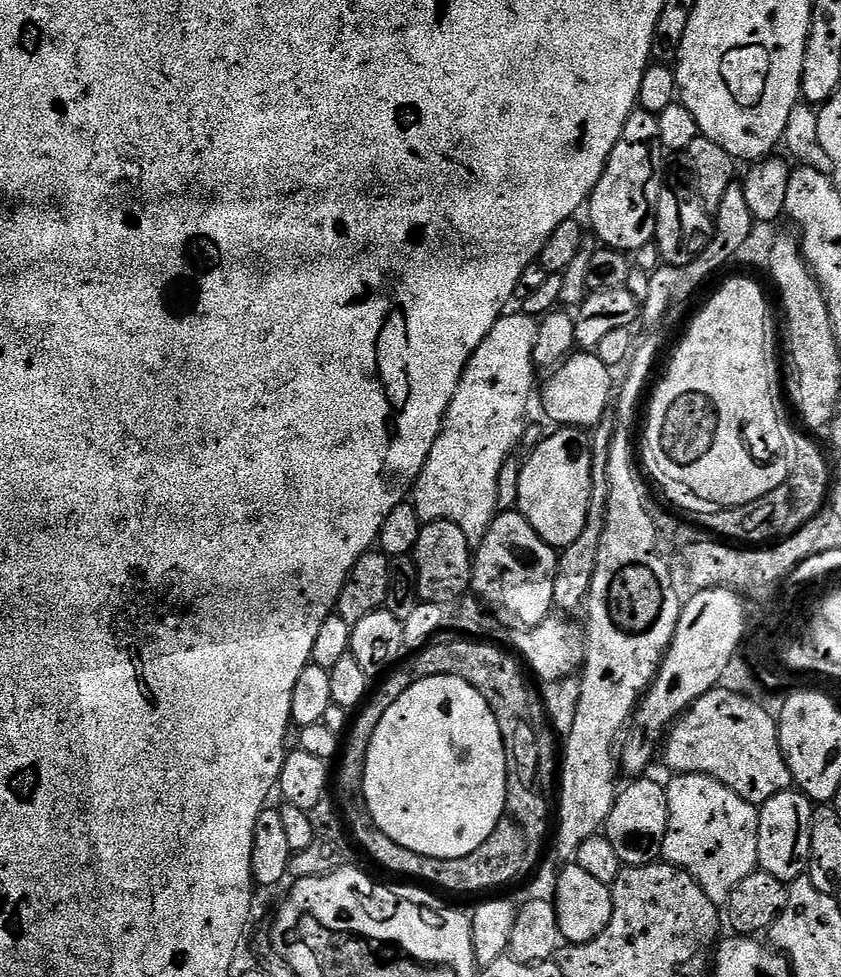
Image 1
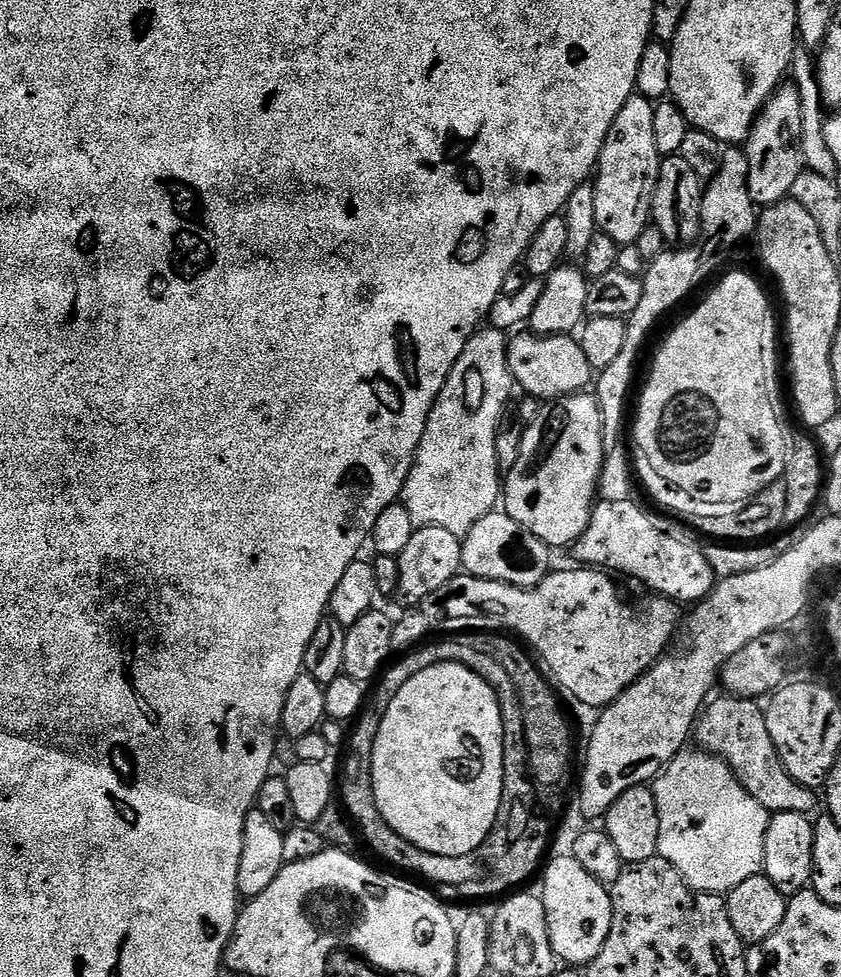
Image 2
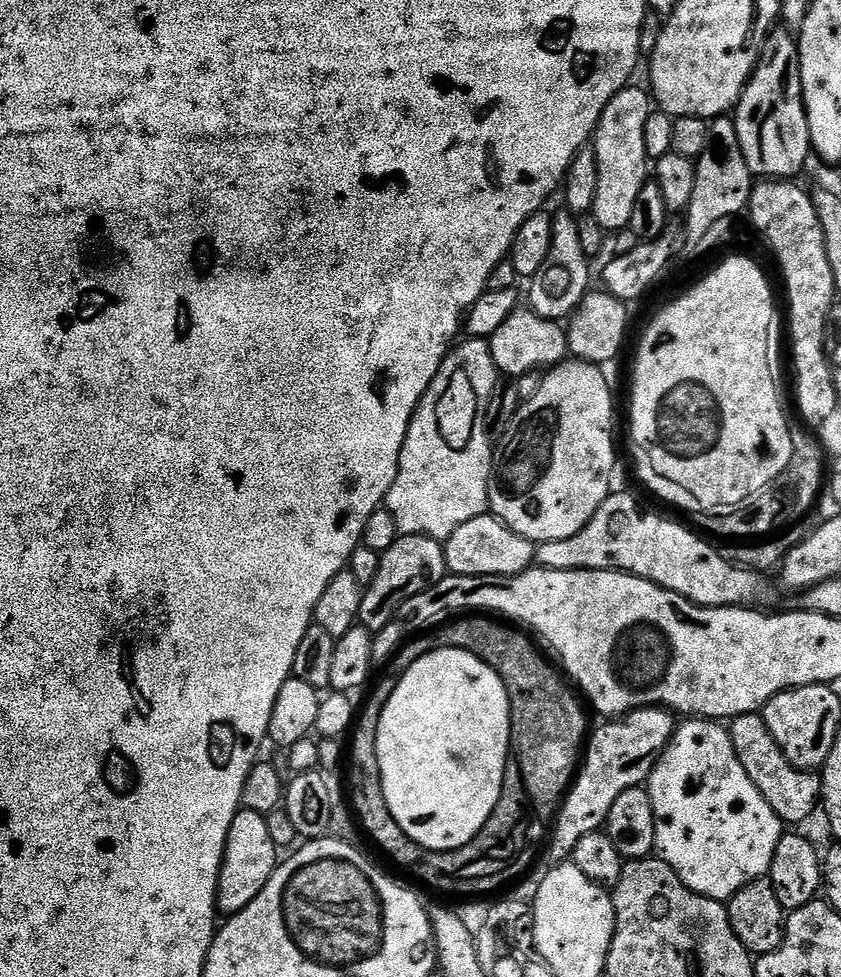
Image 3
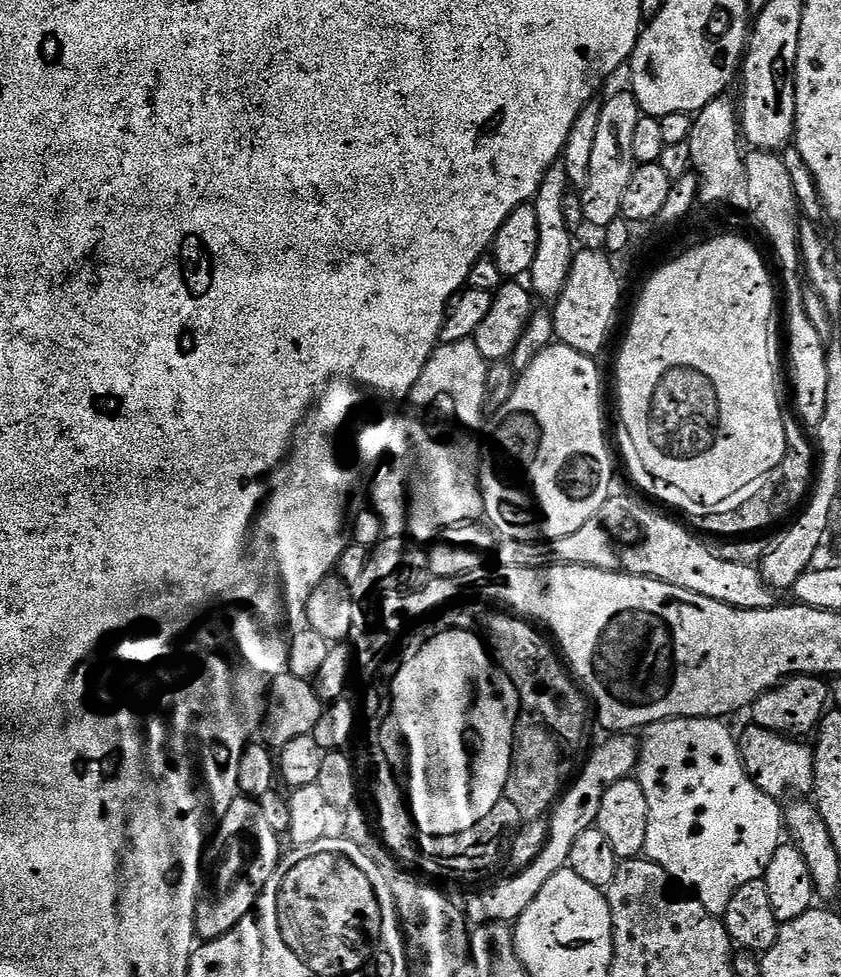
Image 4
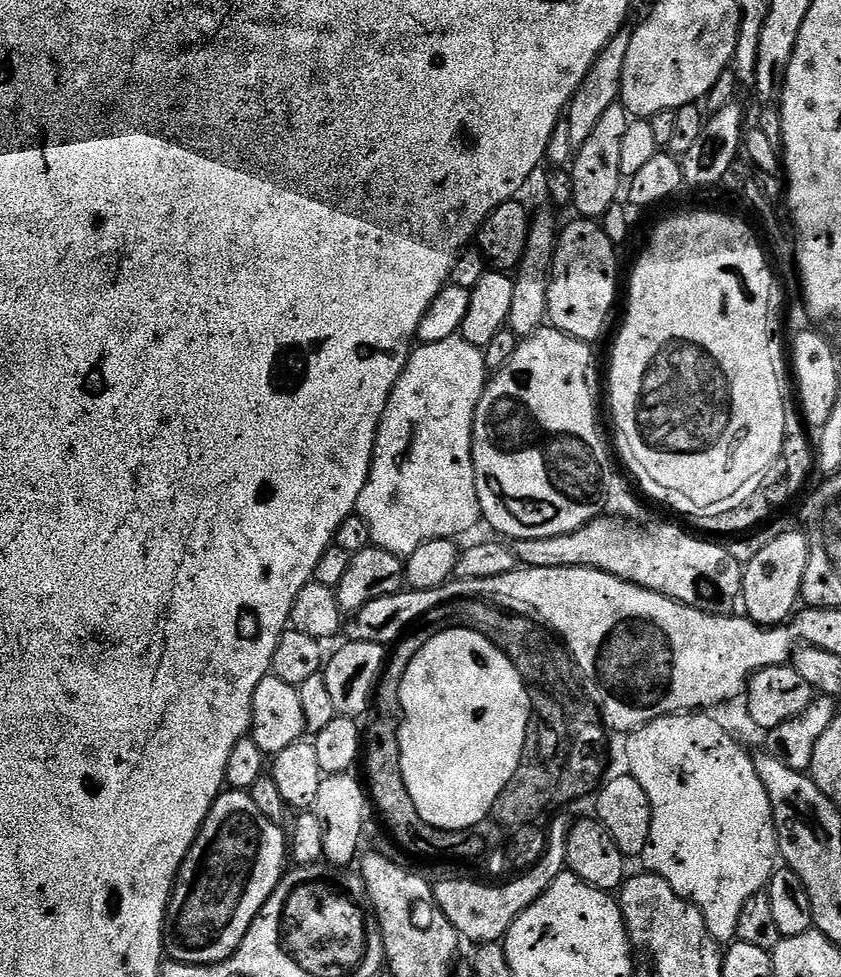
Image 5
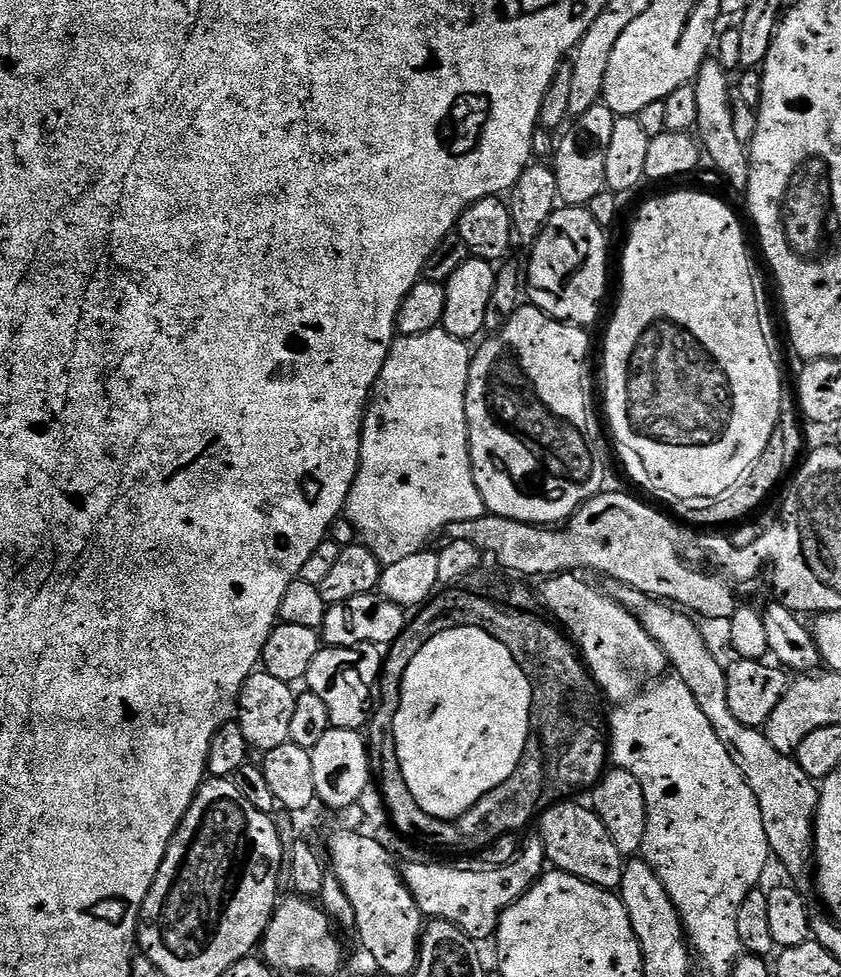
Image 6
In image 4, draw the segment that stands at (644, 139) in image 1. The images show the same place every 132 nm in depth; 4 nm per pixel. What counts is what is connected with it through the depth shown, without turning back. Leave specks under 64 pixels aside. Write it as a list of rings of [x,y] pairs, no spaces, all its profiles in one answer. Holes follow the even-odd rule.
[[[631,90],[616,92],[608,101],[600,104],[598,135],[594,138],[594,150],[590,153],[590,182],[579,193],[578,206],[585,221],[596,230],[610,226],[621,219],[622,198],[626,186],[638,166],[634,158],[634,129],[638,127],[642,113]]]

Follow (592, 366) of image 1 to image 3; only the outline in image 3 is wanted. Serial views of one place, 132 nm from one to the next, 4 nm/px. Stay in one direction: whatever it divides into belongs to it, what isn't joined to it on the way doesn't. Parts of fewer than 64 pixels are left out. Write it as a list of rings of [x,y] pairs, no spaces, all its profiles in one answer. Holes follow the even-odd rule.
[[[520,306],[517,307],[516,312],[506,318],[506,322],[502,322],[502,326],[498,326],[496,333],[488,340],[488,349],[494,358],[497,373],[504,378],[517,378],[527,372],[547,370],[565,359],[569,355],[568,334],[563,323],[555,320],[544,320],[532,311],[531,307]]]

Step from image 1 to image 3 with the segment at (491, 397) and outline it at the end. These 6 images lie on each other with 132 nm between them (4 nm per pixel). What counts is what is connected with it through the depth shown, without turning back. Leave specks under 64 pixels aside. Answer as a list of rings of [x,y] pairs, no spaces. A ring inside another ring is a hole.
[[[468,338],[465,341],[449,351],[434,382],[430,382],[426,394],[420,399],[402,446],[398,478],[394,478],[394,486],[388,491],[386,507],[394,514],[400,533],[406,536],[429,536],[443,542],[462,526],[462,522],[470,522],[470,518],[478,518],[489,511],[488,483],[492,477],[494,444],[484,419],[498,383],[498,373],[488,349],[488,340]]]

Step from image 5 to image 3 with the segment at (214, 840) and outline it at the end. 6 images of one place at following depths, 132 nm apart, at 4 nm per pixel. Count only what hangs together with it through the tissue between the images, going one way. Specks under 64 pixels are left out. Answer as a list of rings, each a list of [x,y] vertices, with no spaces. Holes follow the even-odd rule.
[[[241,810],[236,813],[224,851],[224,864],[220,868],[220,882],[216,891],[216,907],[221,913],[241,912],[266,886],[278,863],[278,850],[266,828],[266,818],[257,812]]]

